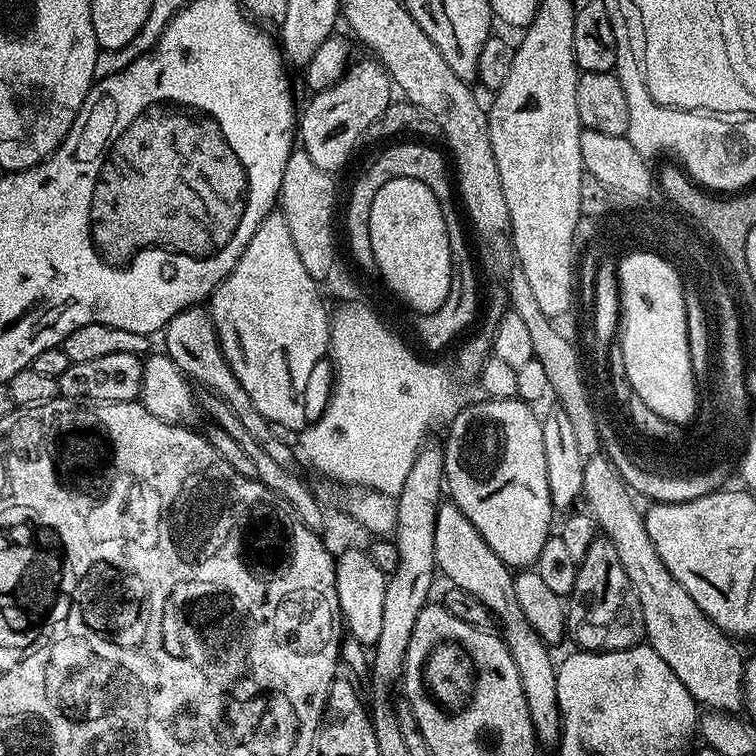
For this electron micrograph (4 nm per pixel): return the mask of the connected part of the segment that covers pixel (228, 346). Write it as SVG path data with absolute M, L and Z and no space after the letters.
M273 210L264 217L235 268L210 296L210 315L216 325L216 338L234 378L266 421L290 426L290 430L297 433L306 424L304 395L308 392L308 383L320 359L330 352L330 312L324 309L316 288L319 288L317 281L306 274L306 266L302 266L302 258L298 258L298 250L294 250L294 238L290 238L284 213Z

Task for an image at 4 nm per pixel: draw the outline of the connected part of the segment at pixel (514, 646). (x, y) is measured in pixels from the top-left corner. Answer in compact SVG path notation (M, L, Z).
M441 503L440 507L435 509L434 519L436 521L434 554L437 569L441 573L444 571L443 579L450 582L453 589L456 587L469 592L478 603L485 604L504 623L502 639L518 668L522 690L526 695L527 710L530 712L531 726L535 730L537 741L541 745L559 745L563 735L563 715L560 713L560 702L557 696L555 667L550 662L547 645L531 628L530 622L523 616L515 600L513 573L508 565L494 554L494 550L486 546L478 530L474 530L474 526L455 504Z

